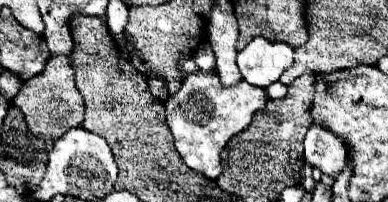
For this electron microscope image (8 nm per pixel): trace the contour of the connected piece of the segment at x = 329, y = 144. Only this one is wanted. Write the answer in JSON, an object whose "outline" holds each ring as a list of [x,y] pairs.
{"outline":[[[311,125],[305,135],[305,163],[335,179],[347,165],[345,145],[331,131]]]}

